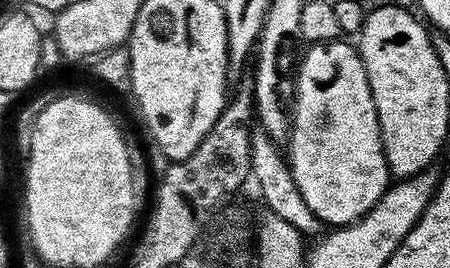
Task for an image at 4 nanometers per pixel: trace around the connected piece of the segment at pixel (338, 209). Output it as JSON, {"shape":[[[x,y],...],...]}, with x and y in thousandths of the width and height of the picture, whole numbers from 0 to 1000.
{"shape":[[[747,149],[720,183],[724,187],[718,194],[716,216],[722,261],[676,261],[658,291],[658,384],[651,396],[647,384],[644,396],[644,511],[636,534],[636,556],[649,571],[649,590],[644,586],[647,649],[667,709],[671,746],[680,754],[689,787],[702,799],[716,832],[738,851],[753,851],[773,843],[780,828],[793,828],[798,813],[809,810],[818,787],[844,757],[844,735],[867,690],[867,638],[862,601],[853,590],[853,530],[844,519],[844,437],[836,425],[831,358],[818,310],[809,231],[800,216],[793,175],[789,168],[771,172],[764,149]]]}

